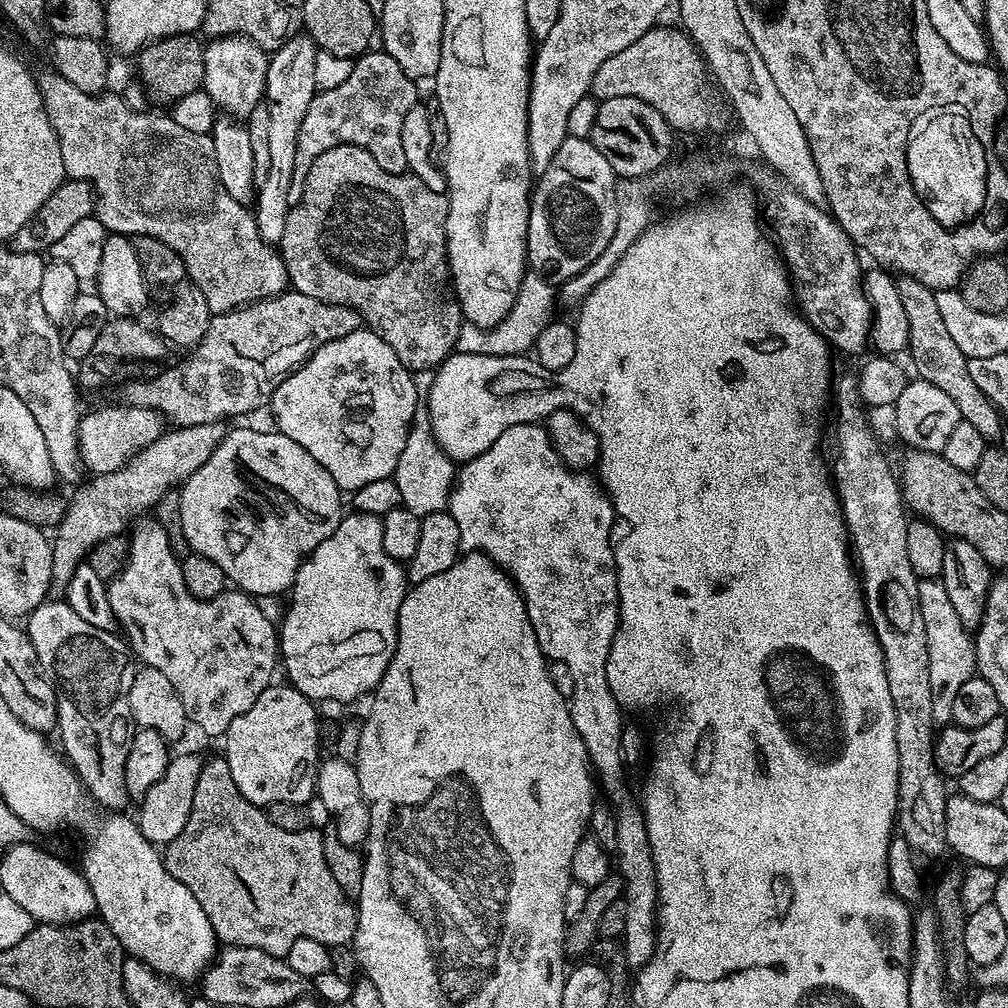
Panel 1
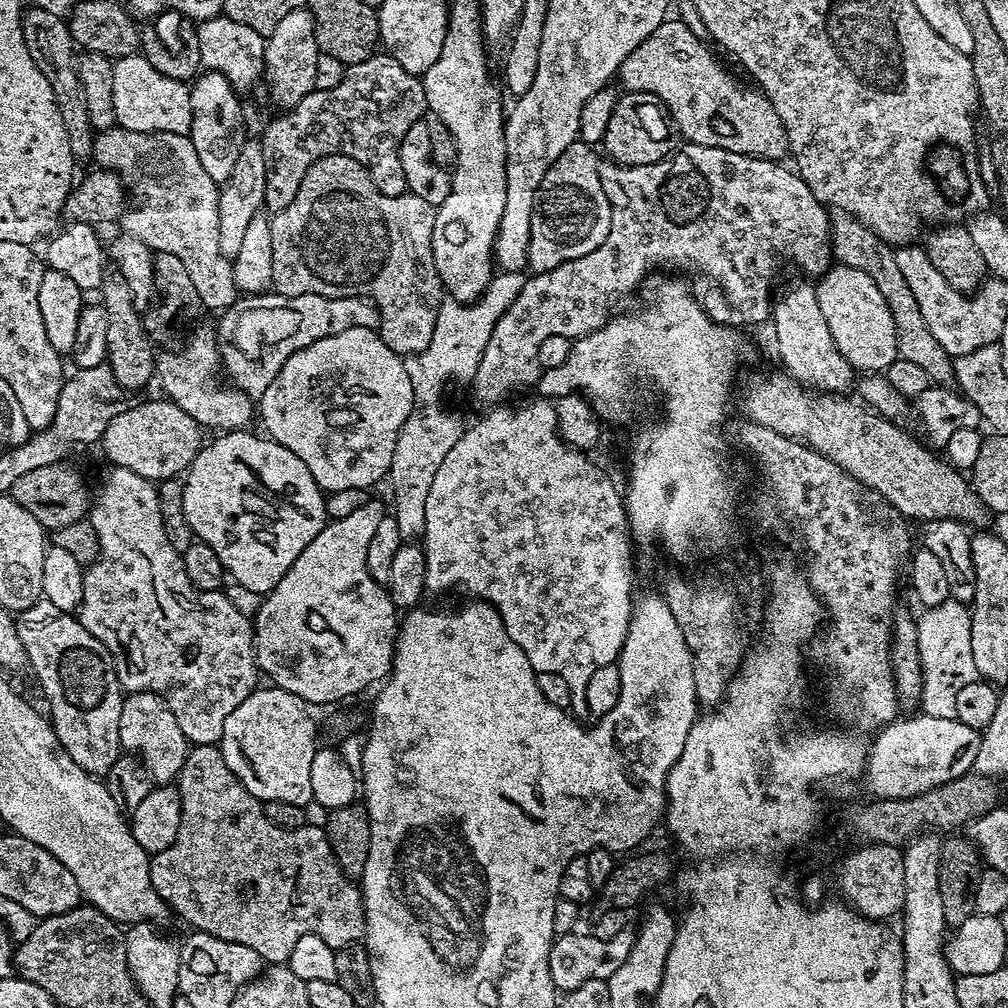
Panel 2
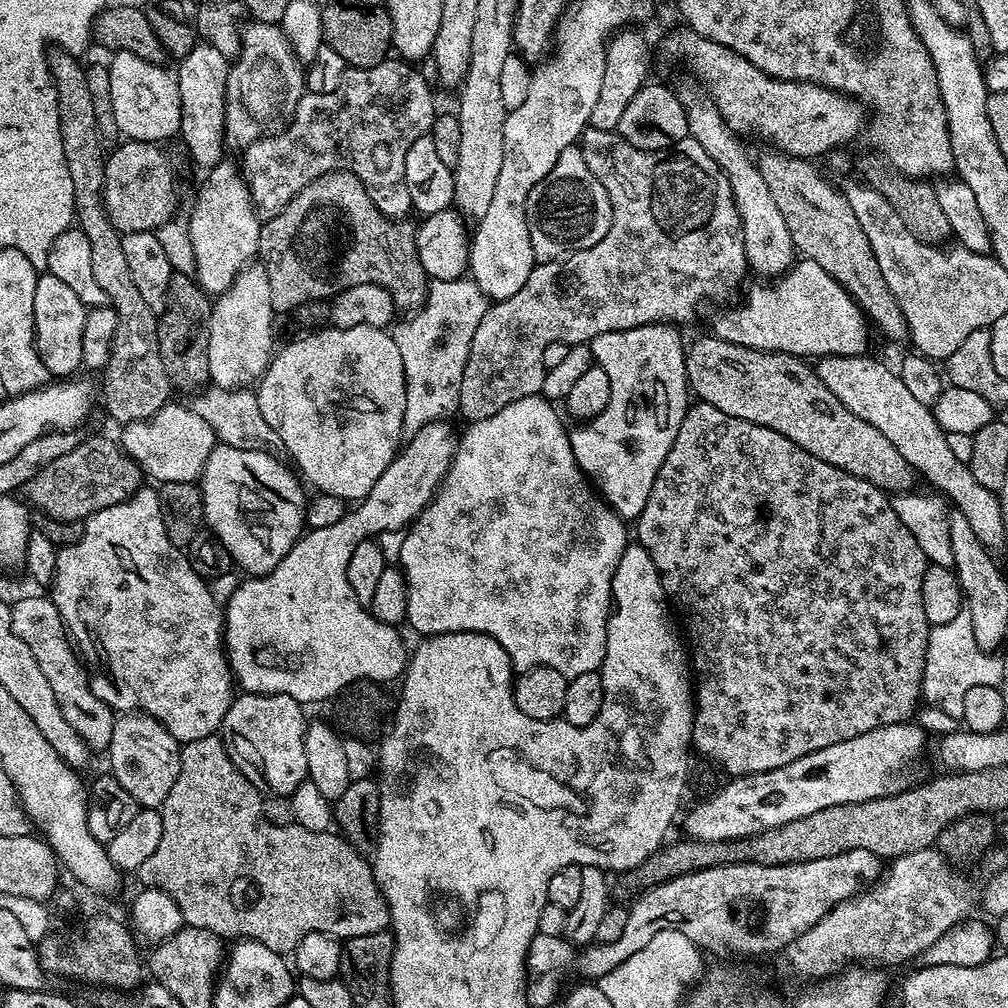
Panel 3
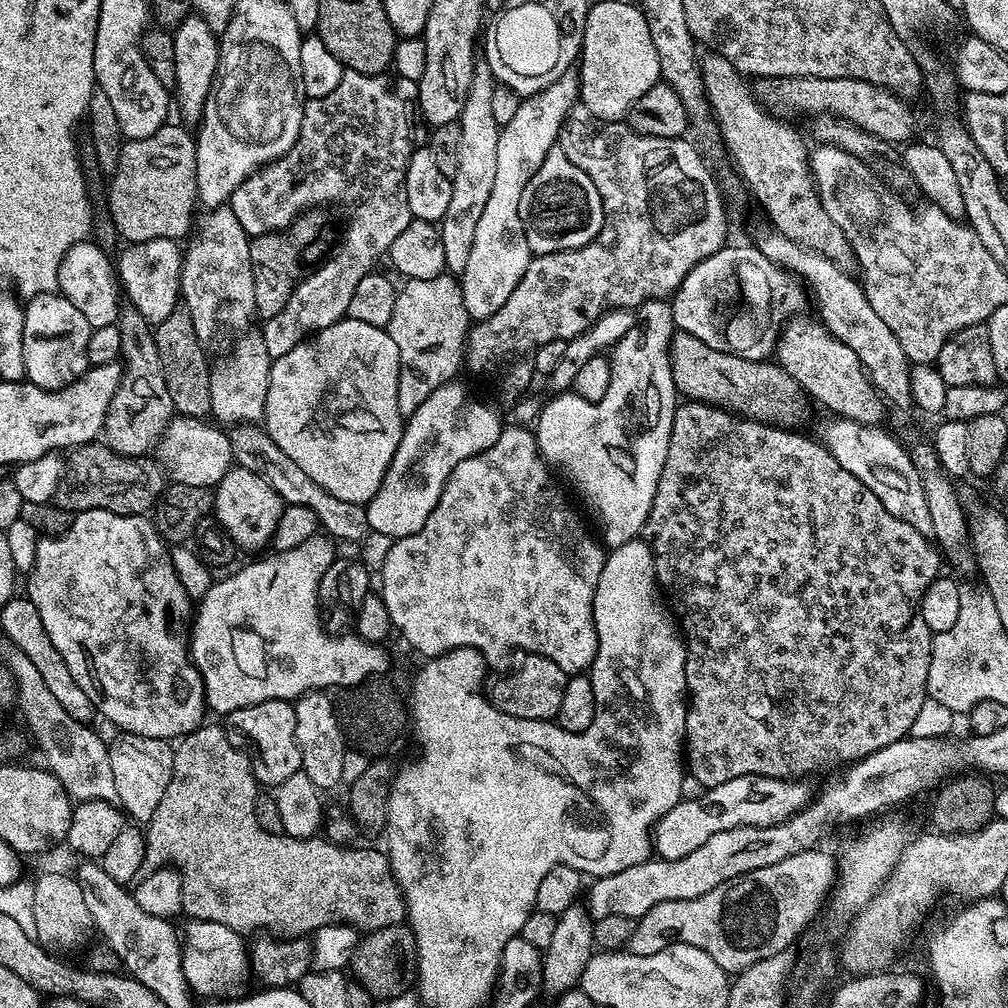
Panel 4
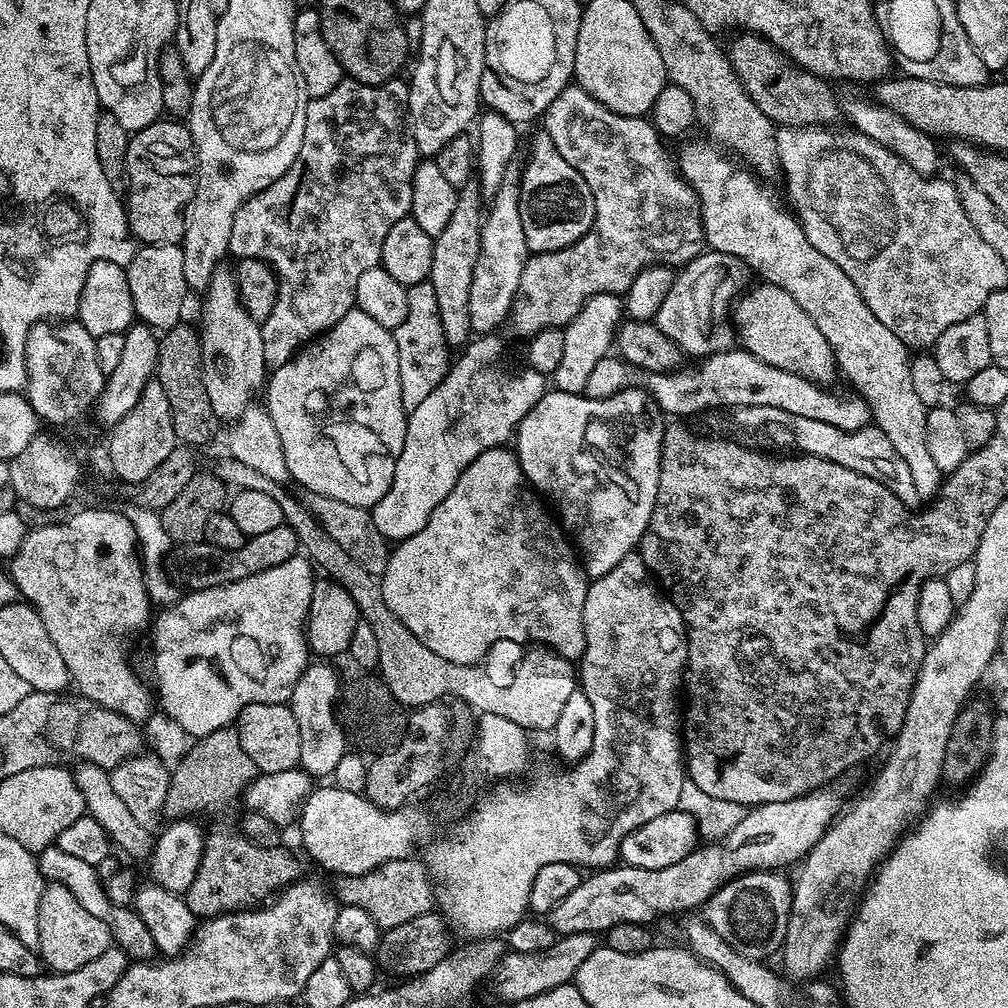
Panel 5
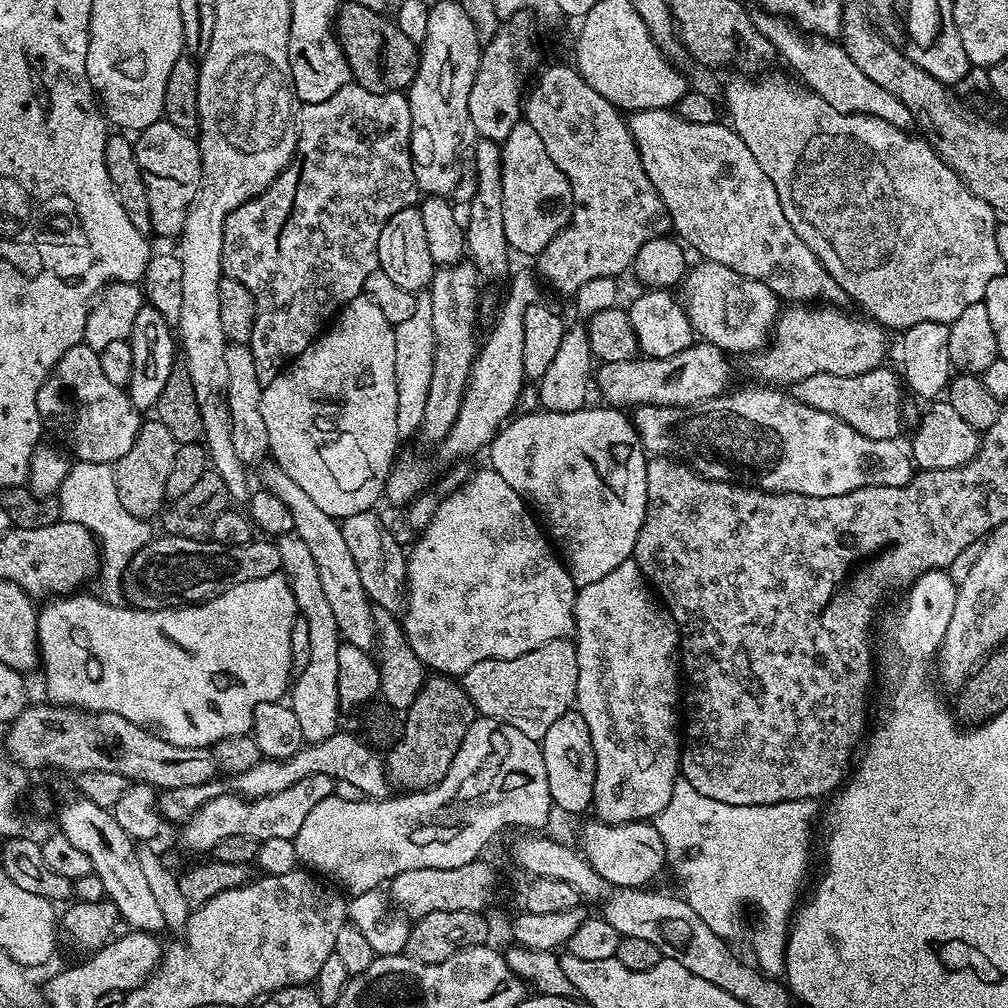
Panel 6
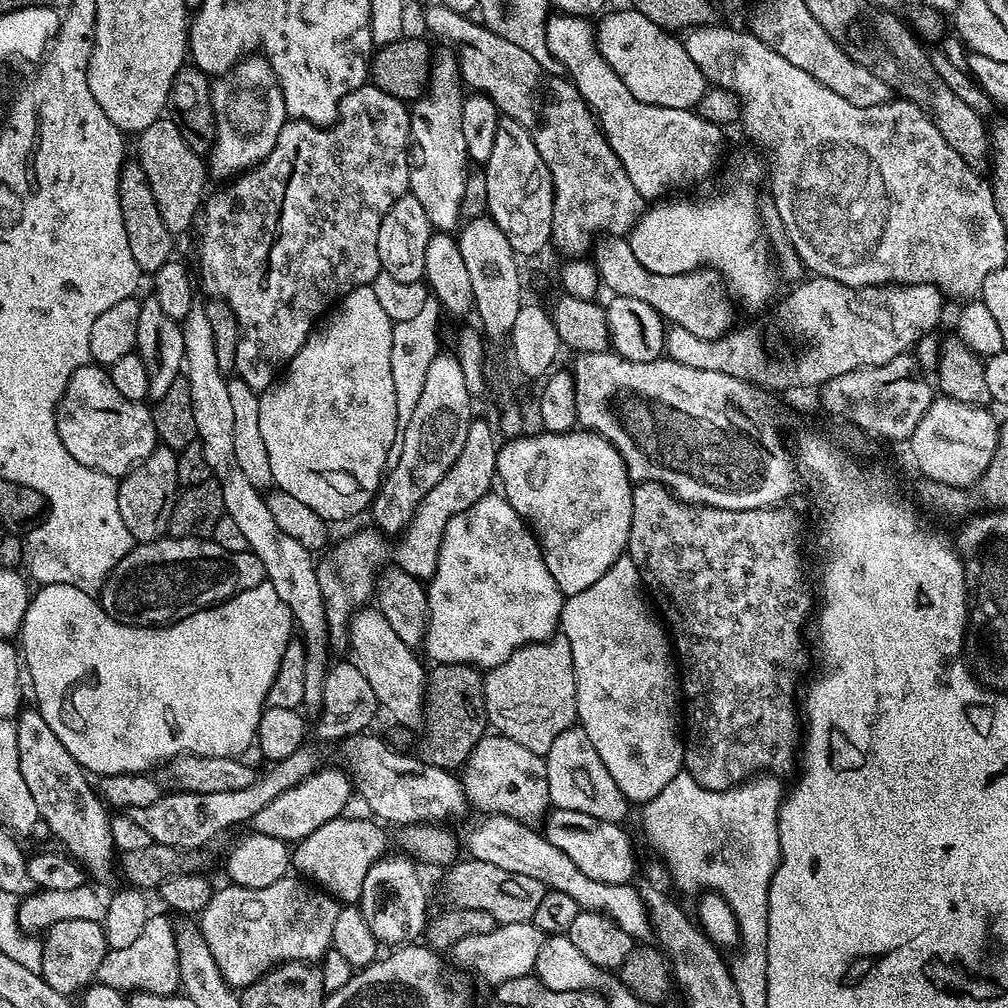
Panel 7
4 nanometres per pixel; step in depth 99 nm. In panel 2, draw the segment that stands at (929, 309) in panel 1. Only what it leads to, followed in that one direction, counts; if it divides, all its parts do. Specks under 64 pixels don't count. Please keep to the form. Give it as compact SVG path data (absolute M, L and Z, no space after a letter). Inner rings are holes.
M843 214L837 215L831 221L831 249L834 251L835 259L843 267L857 268L870 274L878 290L882 290L894 314L894 326L898 330L899 359L914 362L916 366L922 367L931 383L938 386L951 385L955 381L953 357L942 348L941 343L934 338L933 332L926 326L918 302L914 300L914 294L910 294L910 286L906 286L906 278L902 278L902 270L898 270L895 251L884 241L879 240L865 224L858 223L853 216Z

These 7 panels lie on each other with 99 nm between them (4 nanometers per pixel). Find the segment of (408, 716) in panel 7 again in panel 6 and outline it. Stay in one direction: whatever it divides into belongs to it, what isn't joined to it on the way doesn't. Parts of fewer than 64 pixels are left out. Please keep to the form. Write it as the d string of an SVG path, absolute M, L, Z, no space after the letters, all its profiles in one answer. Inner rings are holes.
M275 462L265 463L260 470L260 480L264 483L261 485L281 499L286 510L290 510L290 518L294 518L292 532L299 540L306 542L314 557L318 579L322 582L326 602L330 602L330 610L334 610L334 622L338 622L341 637L356 647L371 649L376 642L376 623L372 617L374 605L362 586L362 578L358 578L358 566L354 566L354 558L346 547L346 538L342 538L337 517L326 514L315 505L302 491L302 486L298 486L298 482L294 482L294 478L290 478L290 474L286 474L286 470L282 470Z

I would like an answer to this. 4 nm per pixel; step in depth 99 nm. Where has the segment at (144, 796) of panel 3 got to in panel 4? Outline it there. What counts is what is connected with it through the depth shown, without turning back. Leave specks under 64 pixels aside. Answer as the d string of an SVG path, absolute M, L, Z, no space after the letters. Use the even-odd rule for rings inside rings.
M129 732L117 737L116 741L108 744L116 800L128 816L129 814L133 816L133 821L147 822L152 819L154 810L158 810L158 802L162 802L162 794L166 794L166 786L170 786L173 749L165 741L142 738L138 734Z

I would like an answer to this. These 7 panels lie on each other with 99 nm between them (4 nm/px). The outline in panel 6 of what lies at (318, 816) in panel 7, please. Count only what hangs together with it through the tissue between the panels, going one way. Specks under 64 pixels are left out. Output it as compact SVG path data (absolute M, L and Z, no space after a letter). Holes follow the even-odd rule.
M314 774L302 778L300 782L294 782L290 790L282 790L278 794L269 796L258 796L255 798L245 798L239 794L225 794L214 798L210 802L203 804L198 811L188 820L184 821L180 832L180 844L188 852L208 852L211 853L216 849L223 840L231 836L249 836L250 839L257 842L272 840L274 838L284 838L293 840L298 834L298 829L302 827L302 822L309 816L310 810L322 802L322 798L333 795L334 781L331 776Z

